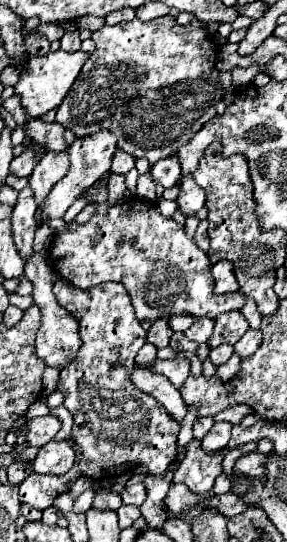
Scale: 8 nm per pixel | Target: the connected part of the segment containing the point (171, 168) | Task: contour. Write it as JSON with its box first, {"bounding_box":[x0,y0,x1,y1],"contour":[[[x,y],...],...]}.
{"bounding_box":[150,155,182,189],"contour":[[[176,155],[174,157],[166,157],[164,161],[158,161],[150,171],[152,171],[154,183],[162,185],[164,189],[172,187],[182,175],[182,169],[180,169],[180,163],[178,163]]]}

